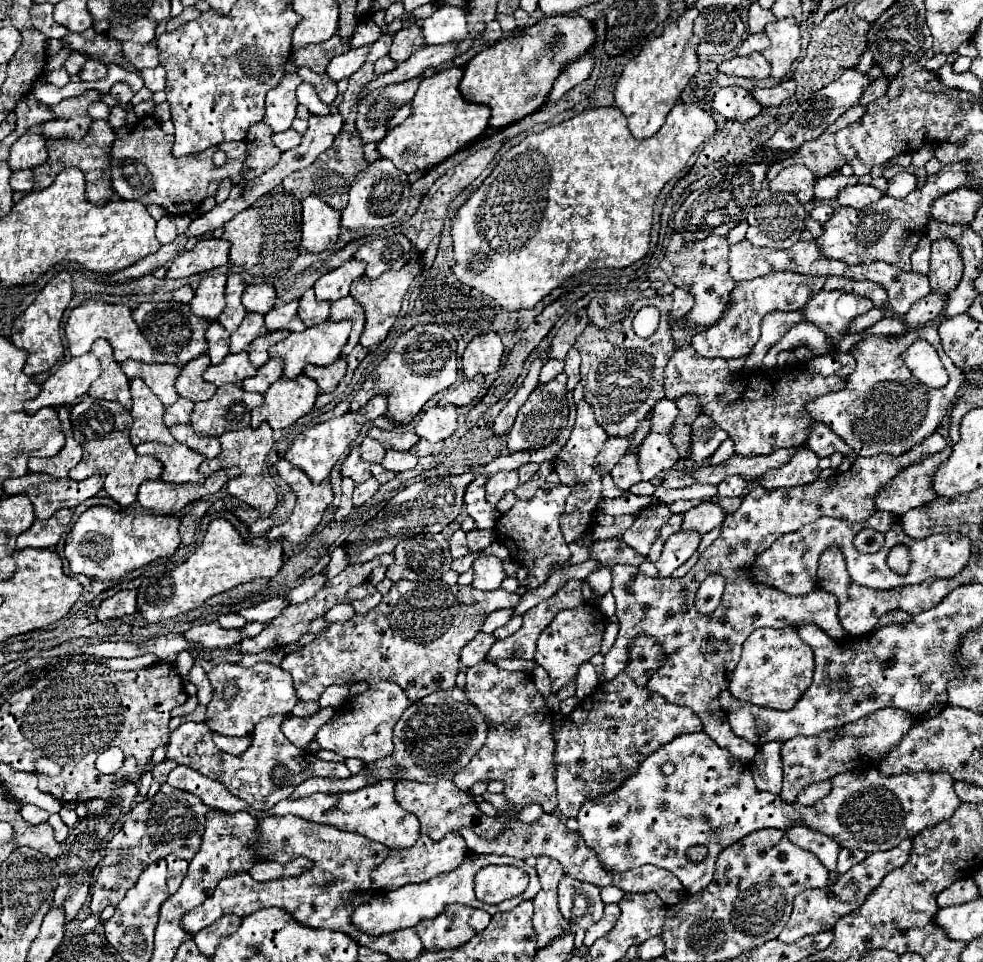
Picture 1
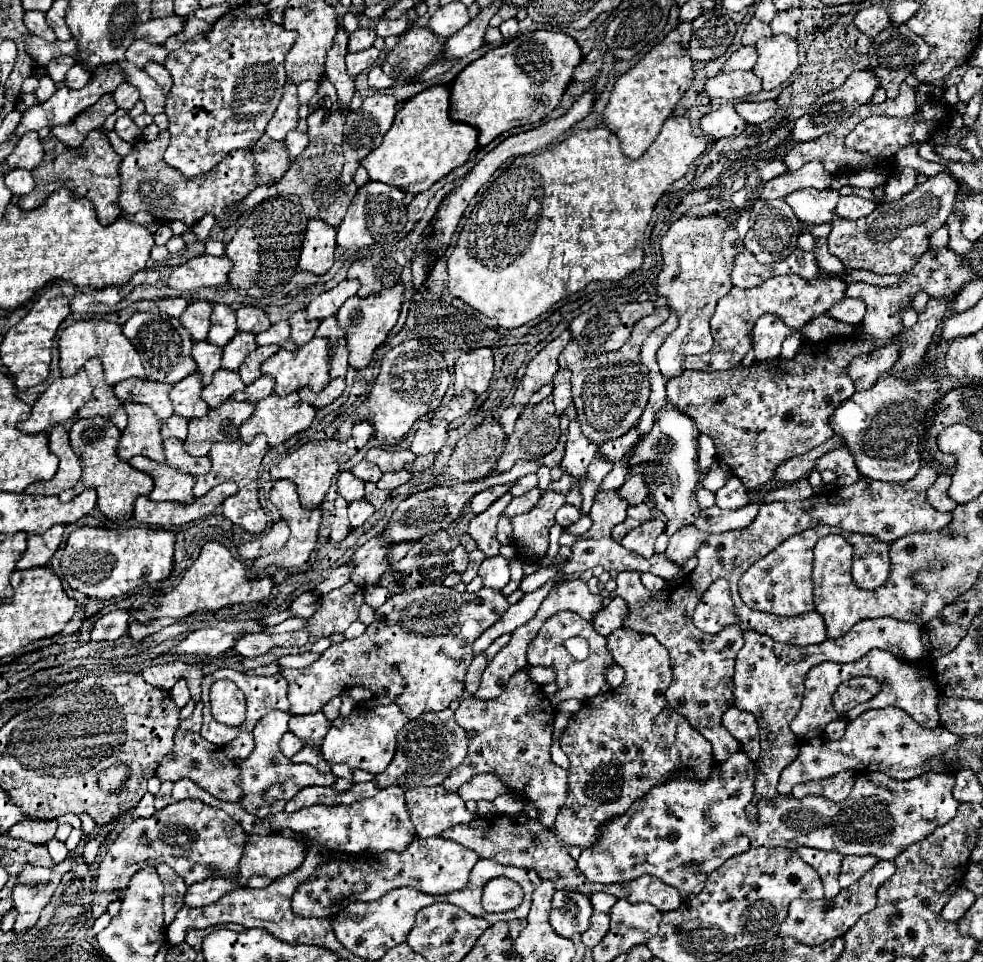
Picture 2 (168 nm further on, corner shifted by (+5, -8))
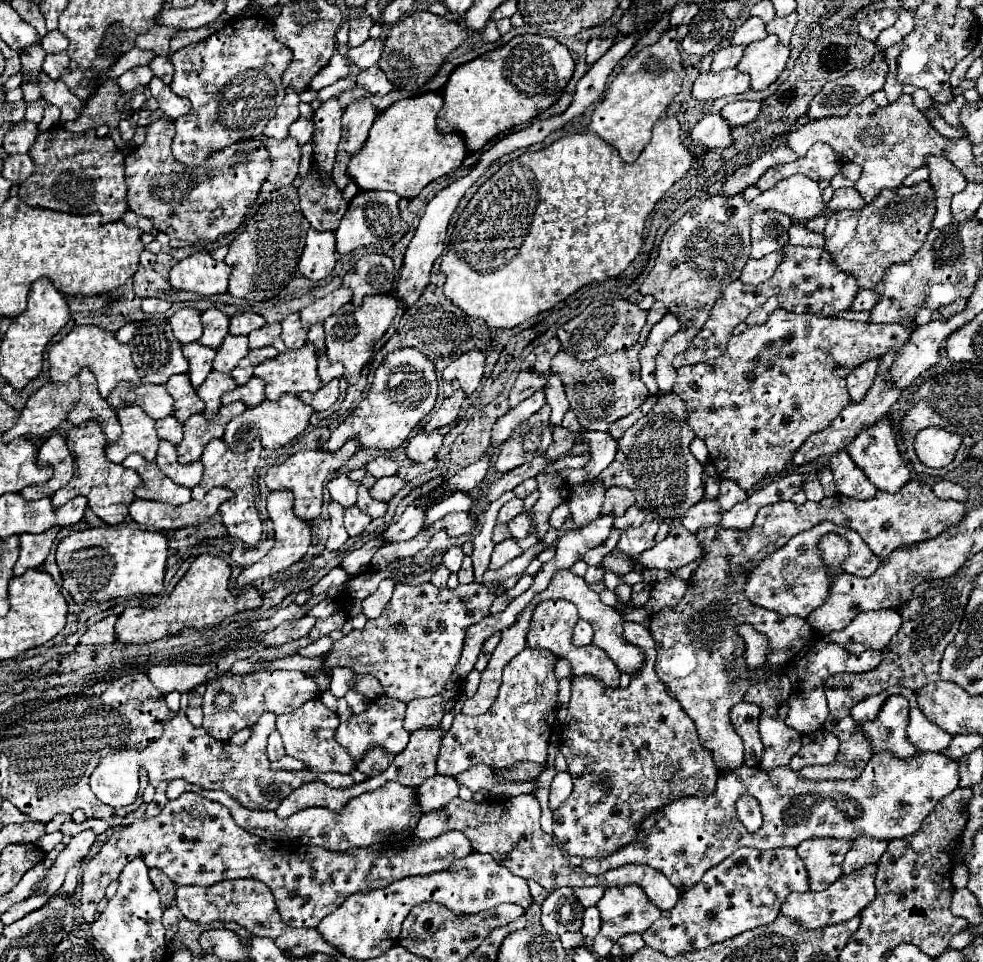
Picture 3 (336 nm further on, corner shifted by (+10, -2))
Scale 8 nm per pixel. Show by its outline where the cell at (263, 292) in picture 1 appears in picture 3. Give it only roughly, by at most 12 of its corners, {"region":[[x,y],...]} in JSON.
{"region":[[258,313],[230,317],[232,335],[250,335],[266,321]]}

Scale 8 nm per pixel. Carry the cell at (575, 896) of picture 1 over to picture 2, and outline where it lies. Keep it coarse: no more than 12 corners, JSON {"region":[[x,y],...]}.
{"region":[[577,891],[553,895],[549,923],[557,935],[587,931],[593,907]]}

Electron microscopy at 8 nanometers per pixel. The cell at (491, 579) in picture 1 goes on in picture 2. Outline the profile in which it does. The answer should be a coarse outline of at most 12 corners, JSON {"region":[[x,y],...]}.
{"region":[[487,557],[479,575],[485,587],[501,591],[509,583],[509,559]]}

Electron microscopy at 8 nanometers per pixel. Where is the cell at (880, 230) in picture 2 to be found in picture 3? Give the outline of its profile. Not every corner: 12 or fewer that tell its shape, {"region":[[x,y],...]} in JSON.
{"region":[[930,181],[830,215],[824,249],[860,289],[924,245]]}

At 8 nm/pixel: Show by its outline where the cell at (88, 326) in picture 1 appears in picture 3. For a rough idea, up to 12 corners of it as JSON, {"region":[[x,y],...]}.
{"region":[[78,325],[48,351],[50,379],[82,367],[106,397],[118,381],[138,383],[128,345],[98,325]]}

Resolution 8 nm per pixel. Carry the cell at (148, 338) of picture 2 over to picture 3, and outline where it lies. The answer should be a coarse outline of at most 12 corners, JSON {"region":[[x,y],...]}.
{"region":[[130,321],[116,339],[130,345],[142,383],[188,373],[168,321]]}

